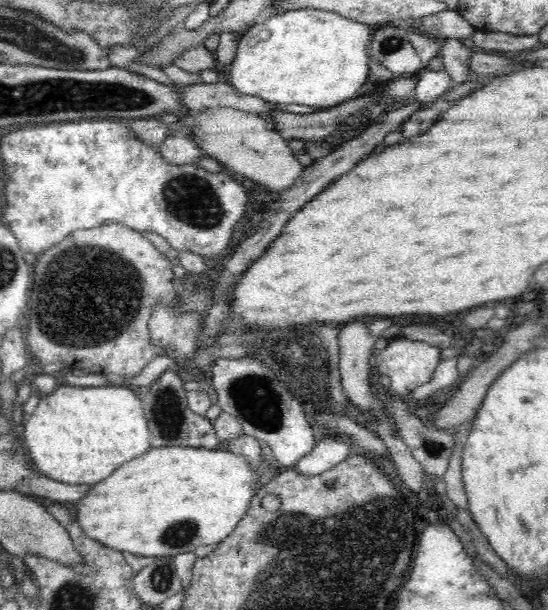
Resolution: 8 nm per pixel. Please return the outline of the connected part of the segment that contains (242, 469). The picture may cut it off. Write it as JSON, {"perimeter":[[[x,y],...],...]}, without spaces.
{"perimeter":[[[195,447],[150,448],[141,457],[119,467],[111,477],[93,485],[87,495],[71,505],[83,533],[109,549],[149,557],[167,557],[194,552],[200,545],[218,544],[231,535],[243,520],[254,493],[265,477],[250,467],[247,459],[220,447],[215,450]]]}

